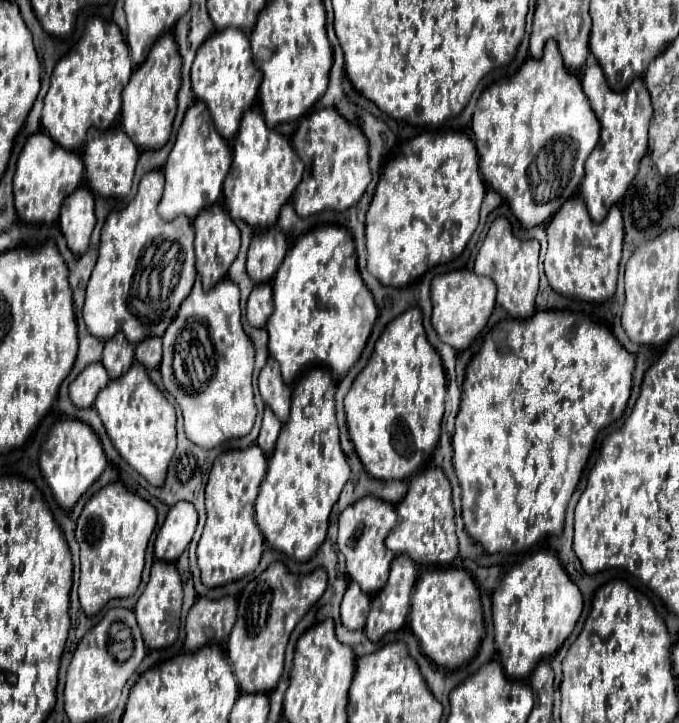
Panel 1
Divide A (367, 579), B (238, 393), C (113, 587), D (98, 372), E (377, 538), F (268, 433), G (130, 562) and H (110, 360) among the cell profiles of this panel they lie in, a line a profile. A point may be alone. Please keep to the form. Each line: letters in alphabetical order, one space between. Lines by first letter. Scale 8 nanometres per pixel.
A E
B
C G
D
F
H

